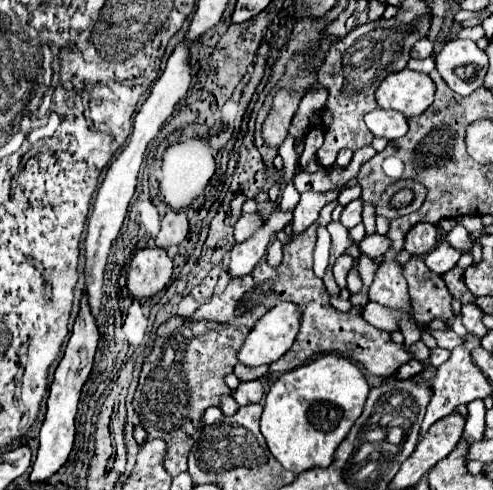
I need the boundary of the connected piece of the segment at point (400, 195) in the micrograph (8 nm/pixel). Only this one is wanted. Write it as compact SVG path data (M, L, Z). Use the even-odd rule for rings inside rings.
M399 190L391 201L391 205L395 208L403 208L409 205L414 199L414 193L411 190ZM399 203L401 203L401 207L399 207Z

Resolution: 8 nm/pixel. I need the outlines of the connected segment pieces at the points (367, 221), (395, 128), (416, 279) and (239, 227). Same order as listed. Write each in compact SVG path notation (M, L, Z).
M363 202L363 226L367 234L375 234L375 212L373 206L367 202Z
M377 108L365 116L365 124L373 136L383 136L387 140L395 140L407 134L407 118L397 110Z
M419 256L405 264L403 276L409 284L413 318L419 324L429 324L431 320L439 318L447 322L453 316L451 312L453 296L449 294L443 278L431 272Z
M259 212L255 214L241 214L237 224L235 224L235 240L237 242L245 242L257 228L261 228L263 218Z

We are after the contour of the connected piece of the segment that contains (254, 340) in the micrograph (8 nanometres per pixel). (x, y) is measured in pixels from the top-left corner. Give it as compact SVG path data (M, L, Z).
M281 302L257 320L253 330L243 340L237 360L249 368L279 360L291 346L299 328L297 306Z

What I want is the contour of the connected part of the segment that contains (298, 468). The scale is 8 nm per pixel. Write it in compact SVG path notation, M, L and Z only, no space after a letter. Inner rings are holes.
M329 352L313 362L285 372L269 388L261 414L261 434L275 460L295 474L313 466L327 468L333 452L361 416L369 384L357 364Z

